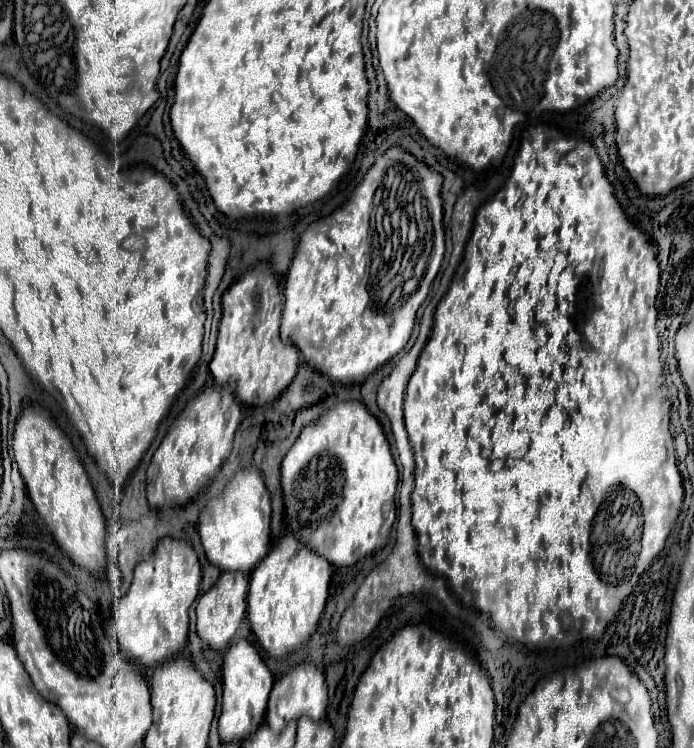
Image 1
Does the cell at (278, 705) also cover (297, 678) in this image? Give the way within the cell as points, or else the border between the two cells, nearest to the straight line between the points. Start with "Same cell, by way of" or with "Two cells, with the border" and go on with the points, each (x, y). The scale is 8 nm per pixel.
Same cell, by way of (288, 710)

